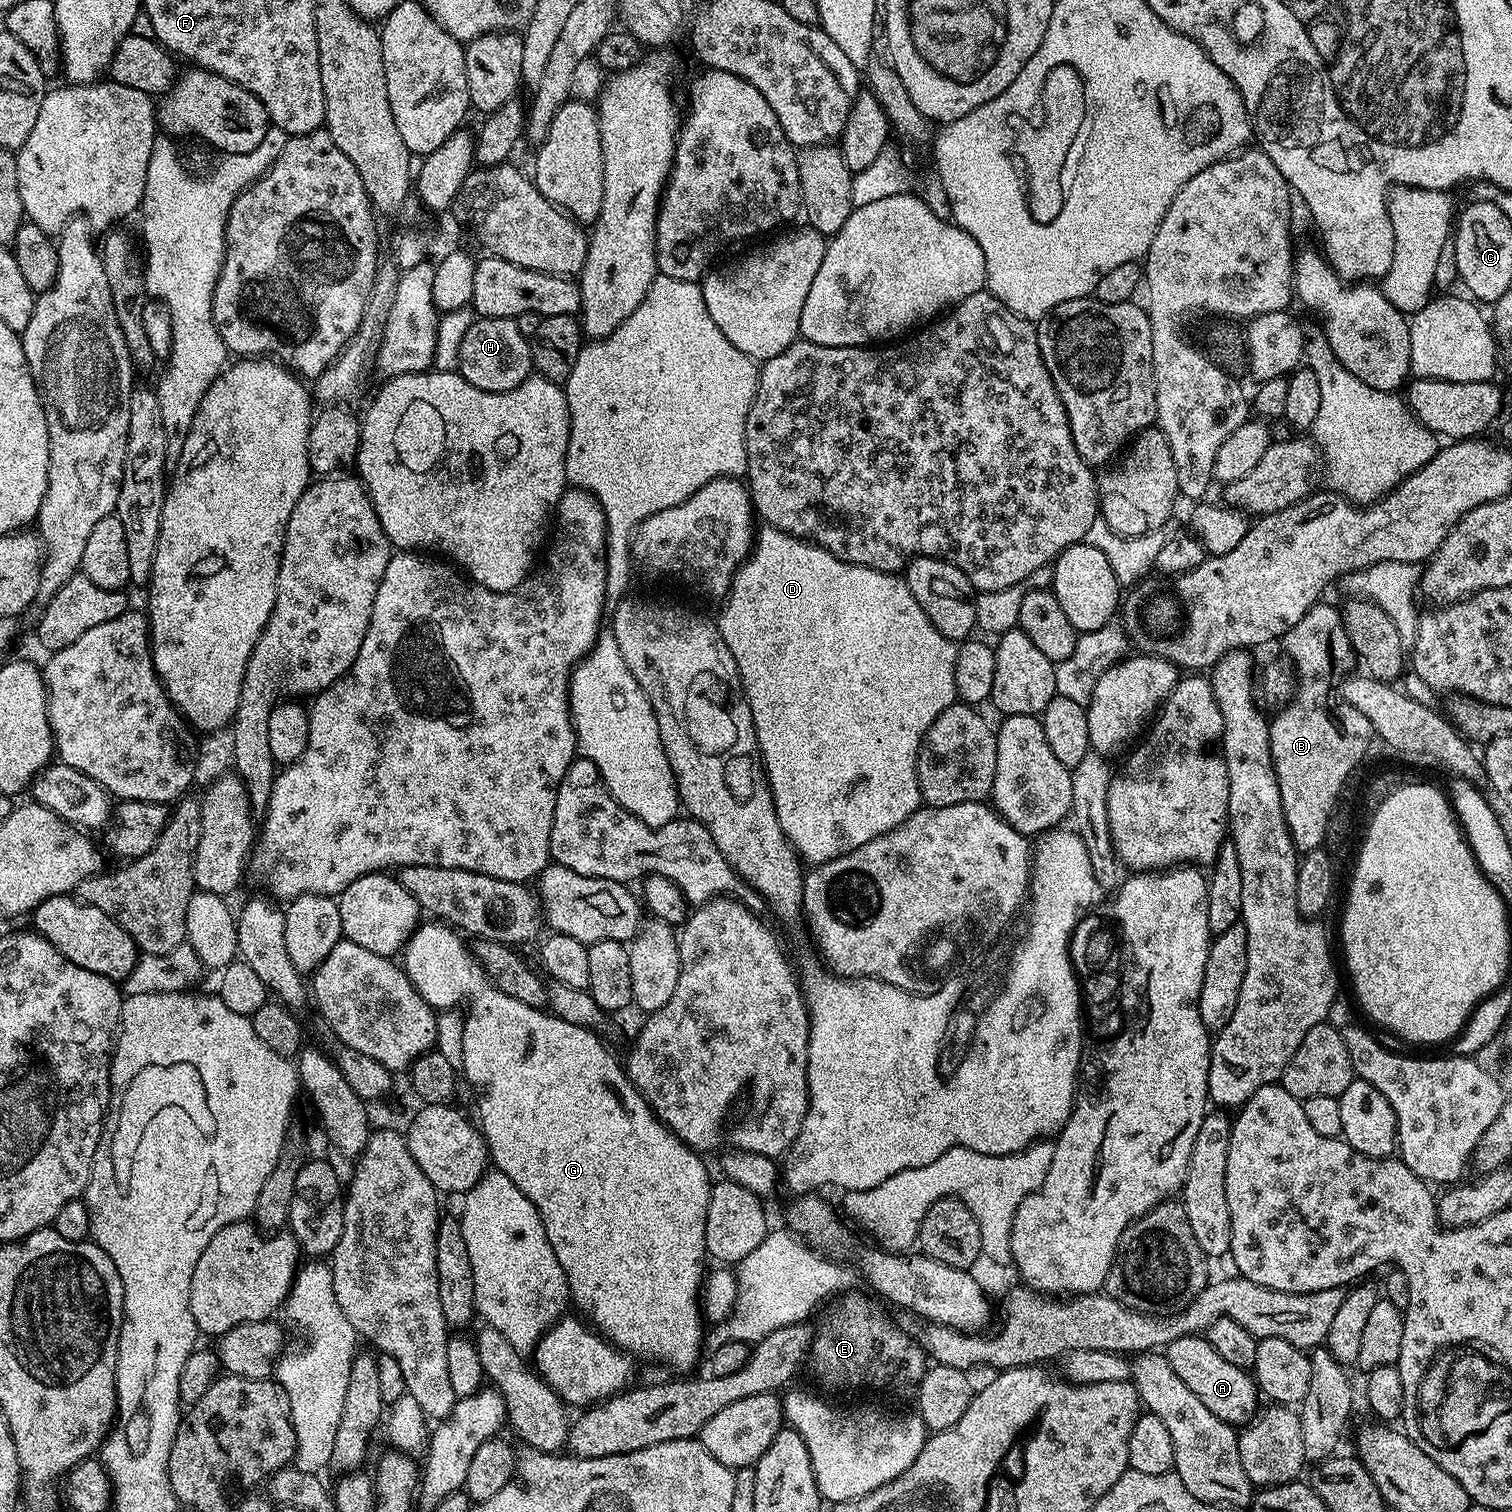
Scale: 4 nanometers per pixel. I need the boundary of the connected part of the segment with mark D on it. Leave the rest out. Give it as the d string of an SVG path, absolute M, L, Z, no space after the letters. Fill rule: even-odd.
M764 526L757 531L752 552L736 571L723 604L724 609L718 615L720 633L726 646L730 646L730 654L734 654L744 694L752 711L760 758L764 761L768 784L772 787L778 822L788 835L790 843L796 847L801 861L805 865L815 866L834 858L842 858L842 854L850 854L858 850L858 846L906 822L906 818L910 818L910 814L914 814L922 804L916 773L921 741L935 719L958 700L954 682L957 641L943 636L934 622L926 618L926 610L922 610L914 594L910 594L907 579L895 572L879 572L861 564L847 564L845 560L839 560L817 544L800 540L777 528Z

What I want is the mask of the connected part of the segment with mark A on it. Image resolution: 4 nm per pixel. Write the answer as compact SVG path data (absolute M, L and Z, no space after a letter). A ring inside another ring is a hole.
M1203 1335L1183 1336L1170 1342L1166 1355L1175 1373L1211 1413L1233 1426L1252 1423L1261 1407L1262 1396L1251 1371L1234 1366L1234 1362L1226 1362L1226 1358L1222 1358L1222 1354L1218 1354Z

